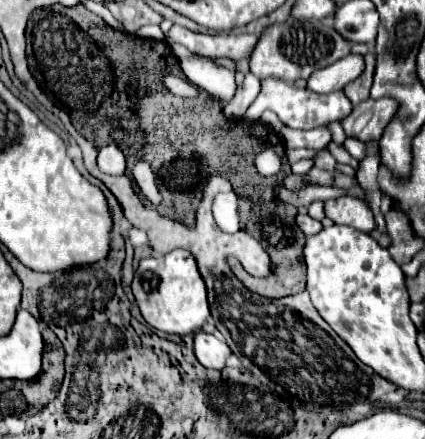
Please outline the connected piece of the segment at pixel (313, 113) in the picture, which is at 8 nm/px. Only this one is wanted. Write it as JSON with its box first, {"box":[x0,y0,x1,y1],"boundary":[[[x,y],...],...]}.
{"box":[244,79,352,129],"boundary":[[[264,79],[262,81],[262,91],[260,95],[256,97],[256,101],[248,107],[244,119],[248,121],[258,121],[260,115],[270,109],[274,111],[280,121],[292,129],[314,129],[314,127],[320,127],[320,125],[326,125],[330,121],[336,121],[336,119],[344,119],[350,111],[352,111],[352,103],[350,99],[344,95],[344,91],[334,91],[334,93],[328,93],[328,95],[320,95],[320,93],[314,93],[310,89],[296,89],[292,83],[288,81],[282,81],[282,79]]]}

